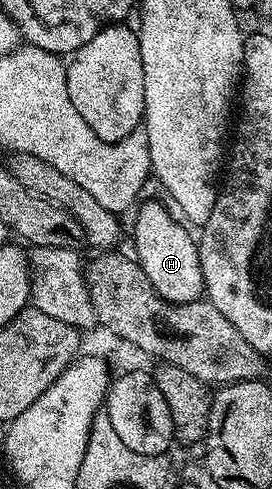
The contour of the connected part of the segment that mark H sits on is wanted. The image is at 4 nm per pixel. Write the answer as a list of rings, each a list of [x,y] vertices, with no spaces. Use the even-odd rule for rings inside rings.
[[[154,200],[142,204],[137,207],[139,210],[132,226],[133,253],[137,264],[165,303],[185,304],[201,299],[205,293],[204,275],[199,245],[193,233],[191,236],[190,230],[174,214],[173,217],[164,205]]]

